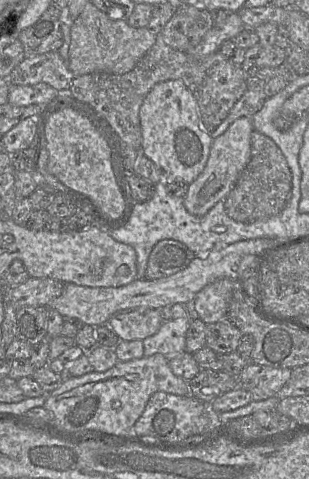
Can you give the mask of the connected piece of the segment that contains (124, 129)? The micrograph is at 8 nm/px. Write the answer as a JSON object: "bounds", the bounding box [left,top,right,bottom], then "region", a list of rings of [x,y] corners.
{"bounds":[63,32,248,150],"region":[[[161,32],[156,36],[156,43],[130,72],[95,72],[75,76],[70,89],[63,94],[89,106],[106,123],[118,144],[121,142],[136,150],[142,147],[140,107],[155,84],[168,80],[183,81],[198,103],[202,129],[206,133],[212,133],[221,124],[248,88],[246,71],[241,66],[235,66],[231,58],[218,51],[205,57],[192,56],[166,45]]]}

